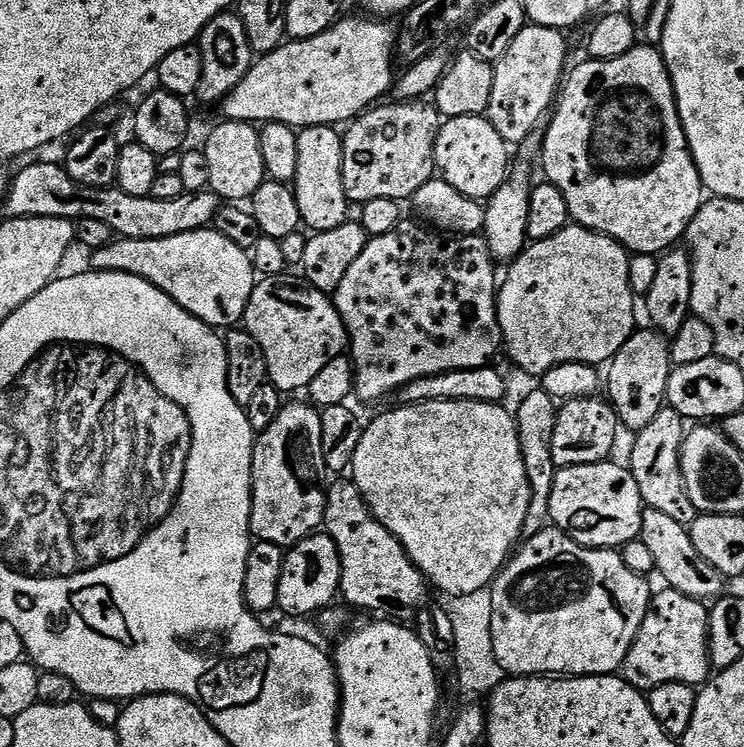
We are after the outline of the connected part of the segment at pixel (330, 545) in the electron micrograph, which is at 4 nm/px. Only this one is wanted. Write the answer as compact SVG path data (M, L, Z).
M313 534L301 544L287 549L278 578L276 602L279 611L292 616L319 614L337 599L340 590L340 559L334 542L327 534Z

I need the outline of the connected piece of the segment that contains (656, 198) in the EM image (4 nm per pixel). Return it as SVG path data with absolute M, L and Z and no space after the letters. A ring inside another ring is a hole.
M637 46L622 54L622 58L610 58L609 60L585 59L585 64L580 64L576 69L567 73L562 87L558 93L558 99L554 105L554 111L543 129L544 172L547 183L553 184L558 190L562 190L562 198L566 198L568 215L582 228L589 228L592 232L600 232L603 236L609 236L611 240L617 240L628 249L629 253L641 256L656 256L663 254L673 246L685 239L690 222L694 214L703 206L706 199L706 189L698 174L698 166L692 157L692 151L688 149L688 139L684 133L684 127L678 114L676 95L672 79L668 73L668 67L664 64L663 55L659 47L643 48Z

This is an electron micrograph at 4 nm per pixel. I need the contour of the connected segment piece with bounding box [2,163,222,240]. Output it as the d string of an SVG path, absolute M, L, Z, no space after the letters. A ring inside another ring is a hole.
M59 163L26 165L17 176L11 177L8 197L2 202L3 215L13 220L27 216L49 216L73 222L94 218L98 222L106 222L113 234L125 240L157 240L196 232L209 227L221 207L220 197L210 190L185 194L173 200L159 200L152 195L134 198L134 194L126 194L115 186L91 188L74 182Z

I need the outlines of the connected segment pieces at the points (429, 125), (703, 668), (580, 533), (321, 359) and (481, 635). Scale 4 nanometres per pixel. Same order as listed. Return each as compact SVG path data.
M428 102L388 103L369 108L343 133L342 186L348 201L356 206L374 202L374 198L411 201L412 195L436 172L434 146L442 123L440 113Z
M665 587L652 597L646 618L624 659L622 675L629 684L651 690L663 684L700 686L709 679L708 613L703 603Z
M605 462L603 464L587 464L586 466L570 466L557 471L554 478L554 490L550 494L548 514L551 523L566 533L571 540L584 548L606 548L619 550L626 542L637 539L640 535L642 514L646 507L642 494L638 490L638 482L634 482L631 467Z
M291 275L270 276L261 279L256 289L250 294L250 302L244 311L243 327L262 346L262 354L266 358L266 370L268 371L267 383L272 384L281 394L307 389L314 377L320 373L334 358L345 355L349 347L348 331L340 311L330 299L329 293L320 292L307 282L299 279L291 280Z
M491 587L476 590L471 594L451 596L443 603L443 607L446 614L449 615L450 626L454 633L452 662L454 662L456 668L456 682L459 690L468 696L466 698L478 698L480 694L482 696L490 694L506 679L506 674L501 670L500 663L497 662L497 656L494 654L493 632L490 630L491 615L493 614Z

